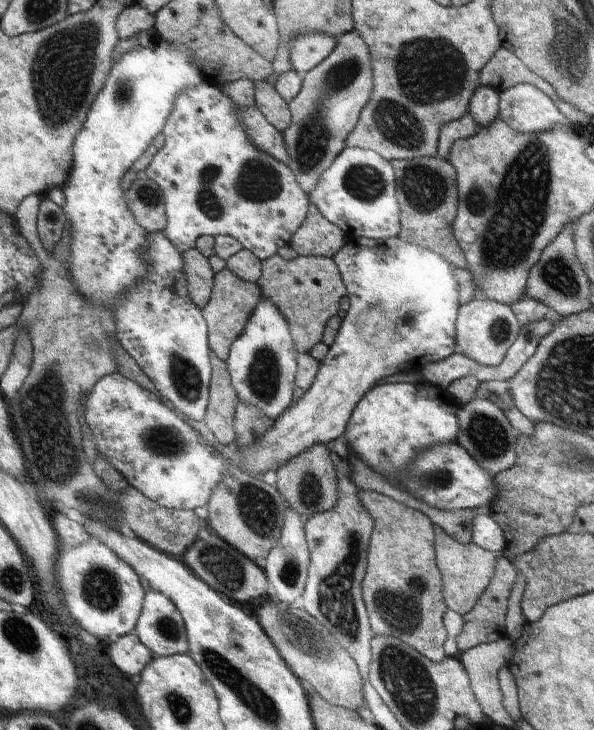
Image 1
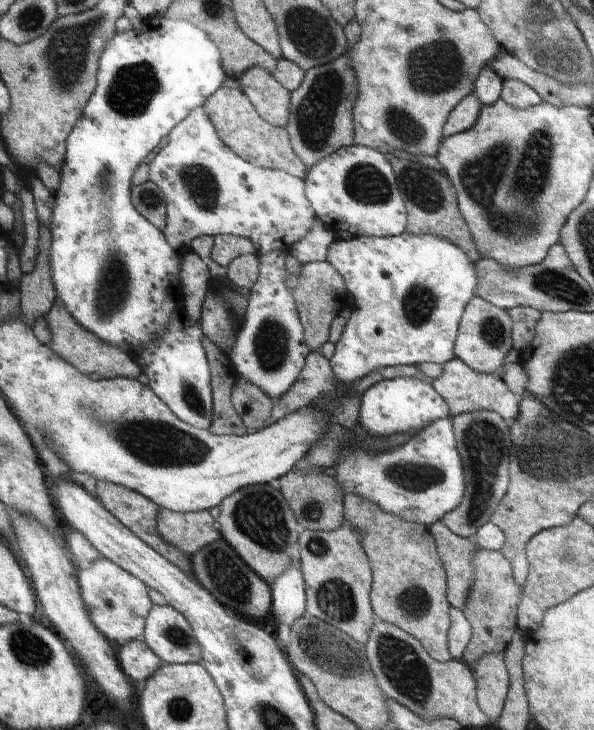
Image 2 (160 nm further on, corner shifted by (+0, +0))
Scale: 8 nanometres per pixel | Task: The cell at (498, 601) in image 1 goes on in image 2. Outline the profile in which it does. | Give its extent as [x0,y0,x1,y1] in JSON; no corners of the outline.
[461,548,523,667]

